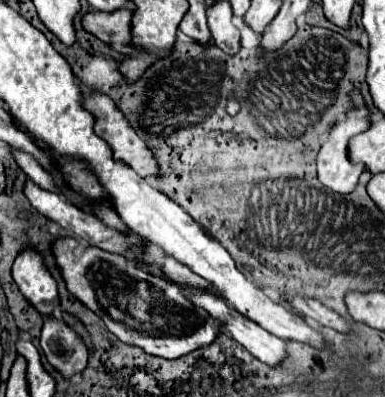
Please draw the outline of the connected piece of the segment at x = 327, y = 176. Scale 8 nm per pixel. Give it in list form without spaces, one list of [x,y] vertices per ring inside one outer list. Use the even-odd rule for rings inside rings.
[[[353,91],[351,97],[353,97],[353,101],[355,101],[359,113],[347,111],[347,119],[341,121],[341,123],[337,123],[337,125],[329,131],[325,143],[321,145],[321,149],[319,149],[319,153],[317,153],[317,173],[319,173],[319,181],[321,181],[327,189],[331,189],[331,191],[335,191],[335,193],[341,193],[341,195],[347,195],[347,193],[351,193],[351,191],[357,187],[359,175],[361,175],[363,169],[365,169],[361,163],[355,165],[355,163],[351,163],[351,161],[347,159],[347,143],[349,143],[349,139],[351,139],[353,135],[359,135],[361,131],[365,131],[365,129],[369,127],[369,111],[367,111],[367,107],[363,105],[361,93],[359,93],[359,91]]]

